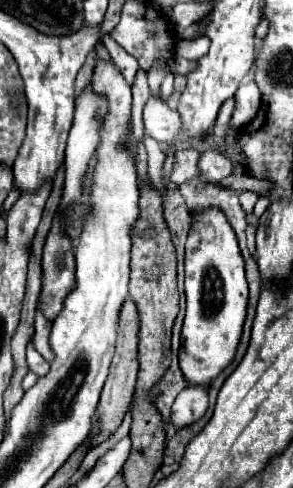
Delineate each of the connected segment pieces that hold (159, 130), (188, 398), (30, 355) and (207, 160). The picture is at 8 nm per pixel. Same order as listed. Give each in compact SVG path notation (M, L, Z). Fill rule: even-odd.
M149 96L143 108L143 126L145 134L155 138L157 142L175 142L177 132L181 128L181 118L177 110L171 110L167 102L159 96Z
M187 386L177 394L173 402L171 422L177 428L183 428L197 422L205 412L207 412L207 386Z
M33 338L27 344L26 361L29 364L29 370L33 370L37 376L45 376L49 372L49 362L33 348Z
M211 148L207 152L203 152L201 160L199 160L199 170L201 170L201 178L205 178L205 182L219 182L227 176L231 176L233 172L233 160L227 158L219 148Z

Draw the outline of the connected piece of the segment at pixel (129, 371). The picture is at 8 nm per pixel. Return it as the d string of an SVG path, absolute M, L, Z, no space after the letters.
M127 298L122 304L119 314L119 330L117 330L117 348L115 348L115 356L109 368L109 378L105 382L105 388L101 392L101 400L97 406L97 420L99 420L99 434L95 438L91 438L91 448L103 444L105 440L109 440L115 430L121 426L127 408L131 404L133 392L135 392L135 380L137 380L137 370L139 370L139 362L137 362L137 332L139 332L139 316L137 316L137 308L135 302L131 298Z

